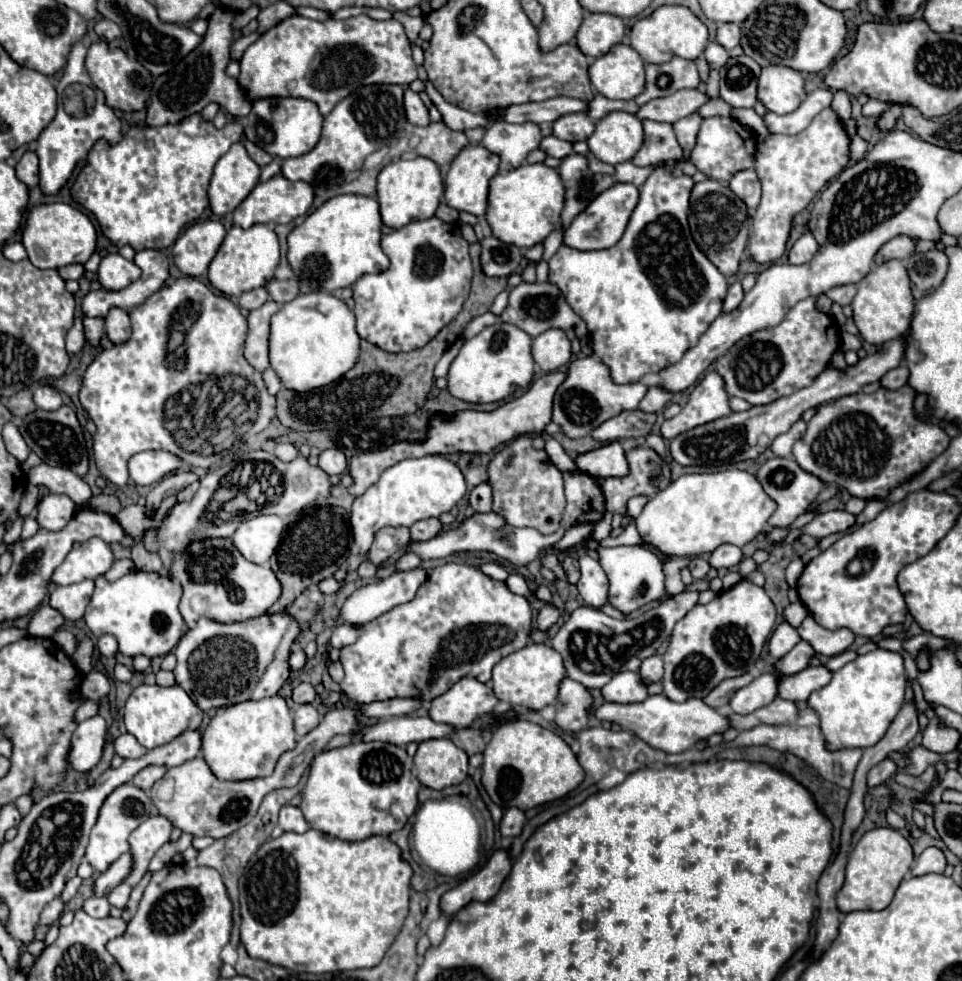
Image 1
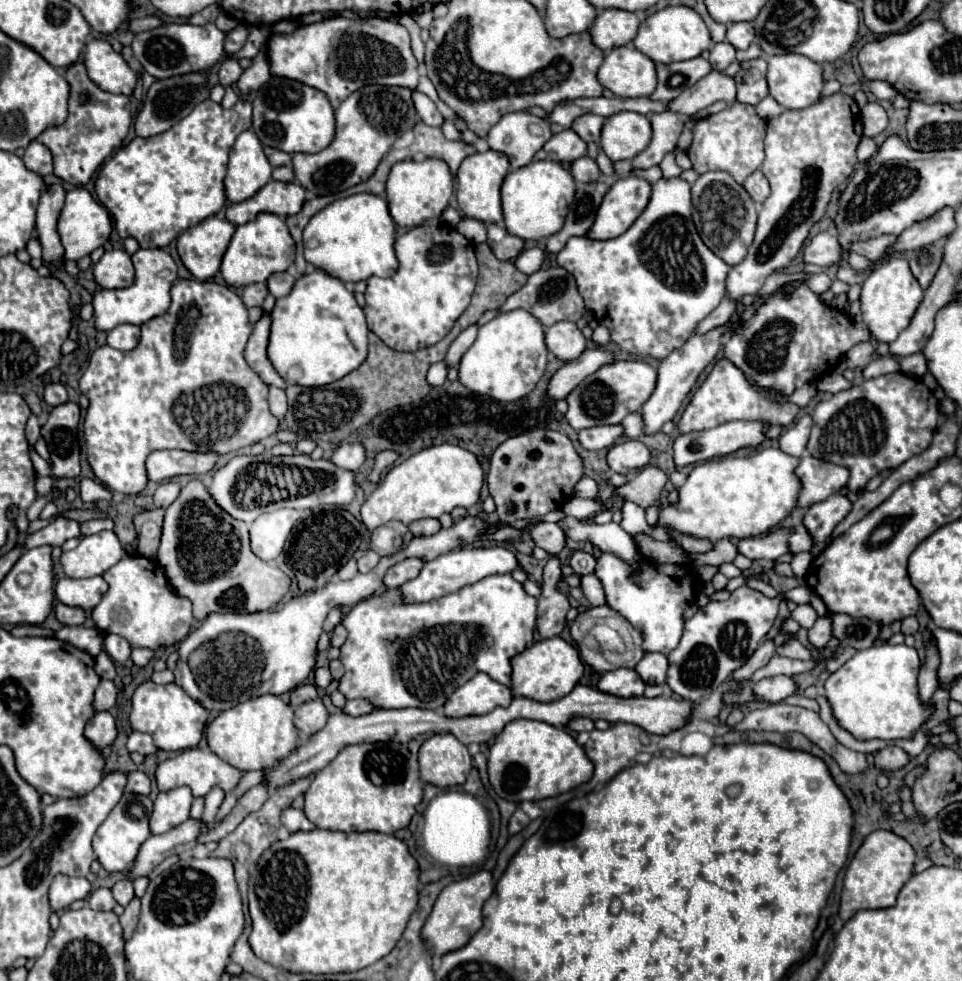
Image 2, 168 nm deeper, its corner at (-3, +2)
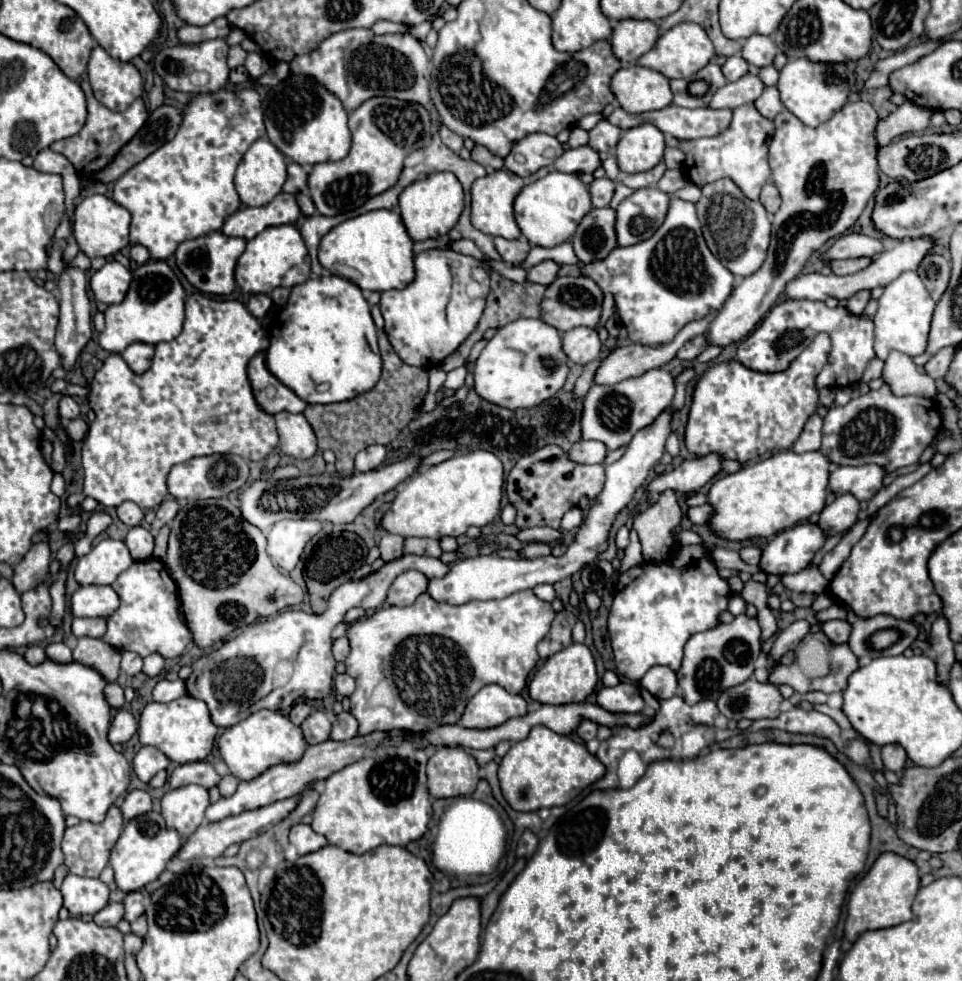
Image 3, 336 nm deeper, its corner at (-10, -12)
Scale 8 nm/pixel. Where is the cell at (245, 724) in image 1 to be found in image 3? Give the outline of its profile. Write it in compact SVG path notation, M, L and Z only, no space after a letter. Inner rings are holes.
M260 710L248 716L246 720L228 728L218 738L218 750L222 760L228 764L230 772L240 780L252 780L256 778L256 774L262 774L270 766L276 766L280 762L296 762L296 758L304 754L306 746L308 744L302 738L302 730L294 726L288 720L288 716L272 710Z

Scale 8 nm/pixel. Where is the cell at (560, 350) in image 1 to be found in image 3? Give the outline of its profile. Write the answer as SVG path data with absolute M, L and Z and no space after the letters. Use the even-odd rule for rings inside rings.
M580 326L562 334L562 346L564 346L564 354L568 354L568 358L574 364L584 366L600 356L602 342L594 328Z

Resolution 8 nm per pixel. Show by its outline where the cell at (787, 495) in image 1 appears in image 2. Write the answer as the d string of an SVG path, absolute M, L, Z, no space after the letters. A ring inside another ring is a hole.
M805 456L797 468L797 476L803 480L803 490L797 506L813 506L827 500L831 494L841 492L849 482L849 470L845 466Z

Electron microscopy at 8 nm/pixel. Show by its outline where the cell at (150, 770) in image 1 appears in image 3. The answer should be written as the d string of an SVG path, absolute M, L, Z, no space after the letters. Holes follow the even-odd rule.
M132 790L126 794L124 802L122 802L122 814L124 820L132 820L144 812L152 810L152 800L150 794L146 790Z

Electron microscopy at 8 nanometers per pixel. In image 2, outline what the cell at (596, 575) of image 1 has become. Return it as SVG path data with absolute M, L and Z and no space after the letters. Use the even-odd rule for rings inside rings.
M605 552L597 560L595 574L603 582L607 604L625 616L643 636L641 648L645 652L669 654L681 640L683 634L683 612L689 604L695 602L701 592L701 584L695 574L677 564L659 564L659 562L625 562L617 554Z

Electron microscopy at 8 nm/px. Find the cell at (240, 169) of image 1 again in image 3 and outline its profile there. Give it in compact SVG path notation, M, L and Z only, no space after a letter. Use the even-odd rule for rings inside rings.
M256 140L238 164L234 182L244 206L266 206L280 194L286 180L286 162L278 148L266 140Z

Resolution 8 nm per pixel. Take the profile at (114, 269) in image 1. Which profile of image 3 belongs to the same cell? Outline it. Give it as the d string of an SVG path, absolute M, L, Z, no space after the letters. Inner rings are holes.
M114 260L106 262L90 278L94 298L104 304L120 304L124 300L124 294L128 292L130 282L132 282L132 272Z

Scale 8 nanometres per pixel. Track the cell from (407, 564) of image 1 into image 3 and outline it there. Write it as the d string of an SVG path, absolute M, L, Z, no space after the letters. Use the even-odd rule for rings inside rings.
M406 570L392 582L386 602L392 606L410 606L422 592L426 592L426 588L428 578L424 574L418 570Z

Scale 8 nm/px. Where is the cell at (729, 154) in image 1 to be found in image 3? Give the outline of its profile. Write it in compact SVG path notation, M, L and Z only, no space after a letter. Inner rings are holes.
M746 104L734 110L732 122L722 134L714 138L676 140L674 146L678 146L686 154L686 174L692 184L702 188L720 178L730 178L750 200L758 200L762 186L772 176L772 170L768 166L768 142L772 140L772 134L774 122L764 118L754 108L754 104Z

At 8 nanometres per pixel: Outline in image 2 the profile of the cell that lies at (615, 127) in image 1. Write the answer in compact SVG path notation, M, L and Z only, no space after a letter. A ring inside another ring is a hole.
M619 112L605 120L601 150L611 160L631 160L651 142L651 122L639 112Z

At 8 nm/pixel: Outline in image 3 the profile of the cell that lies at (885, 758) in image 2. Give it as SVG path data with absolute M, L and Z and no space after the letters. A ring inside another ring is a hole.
M894 744L882 746L882 762L884 762L886 770L902 772L904 764L906 764L906 752L904 752L904 748L902 746L894 746Z

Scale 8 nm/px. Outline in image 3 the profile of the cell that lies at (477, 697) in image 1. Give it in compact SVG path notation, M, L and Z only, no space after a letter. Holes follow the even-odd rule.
M490 684L470 698L460 718L460 724L464 728L482 730L500 726L506 720L524 714L526 714L526 700L522 696L512 696L502 686Z

